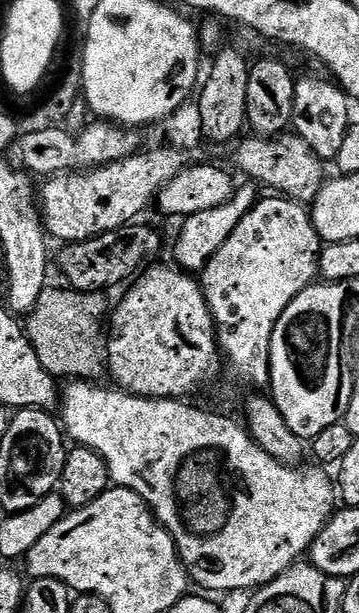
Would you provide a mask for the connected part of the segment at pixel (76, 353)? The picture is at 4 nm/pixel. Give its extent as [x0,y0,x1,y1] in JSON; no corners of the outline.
[27,289,111,381]

